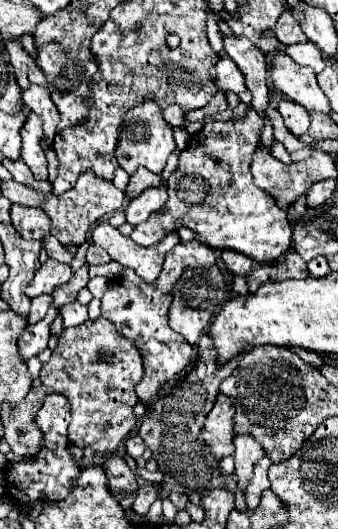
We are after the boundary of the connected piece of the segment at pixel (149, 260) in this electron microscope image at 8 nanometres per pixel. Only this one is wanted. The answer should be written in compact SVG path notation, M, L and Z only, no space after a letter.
M102 222L92 228L92 242L102 246L112 260L132 268L144 282L154 282L154 278L158 278L162 270L164 254L172 250L180 242L180 238L176 232L170 232L162 242L144 248L138 246L130 236L120 234L118 228Z

